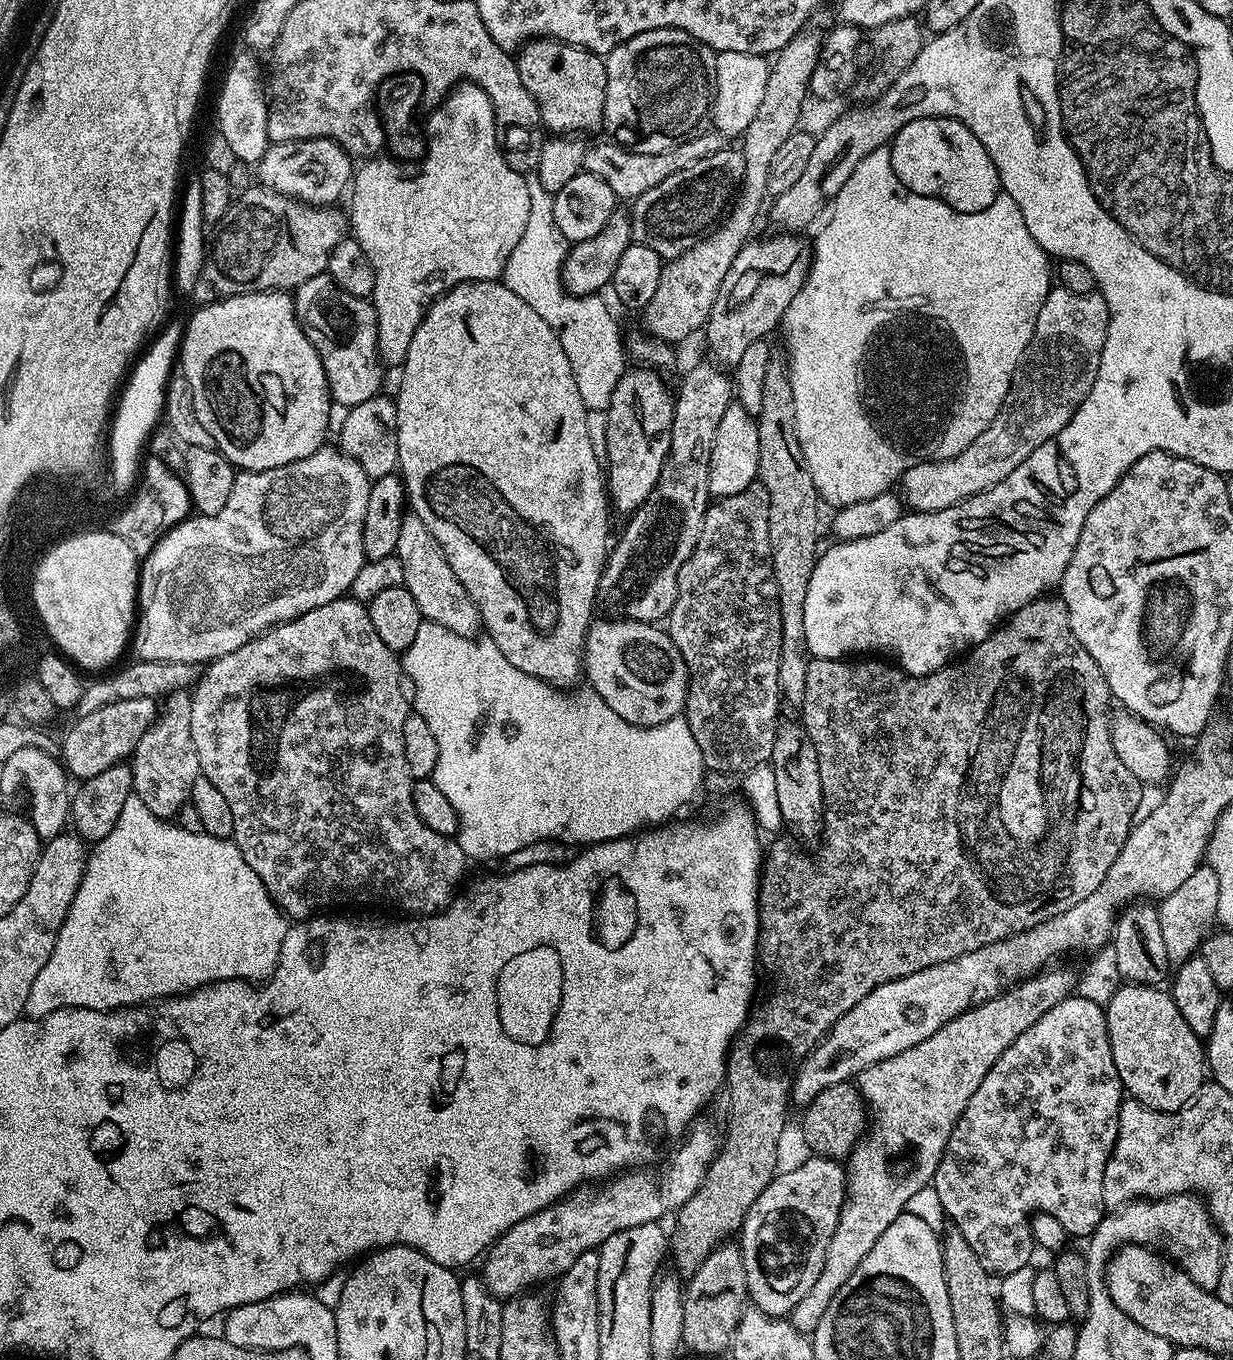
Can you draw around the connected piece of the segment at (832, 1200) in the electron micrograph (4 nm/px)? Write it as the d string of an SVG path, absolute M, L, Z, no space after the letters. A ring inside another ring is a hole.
M813 1155L811 1159L773 1176L738 1229L748 1300L771 1316L784 1318L791 1314L810 1286L814 1286L818 1274L822 1274L826 1246L834 1238L846 1199L845 1165L827 1156Z

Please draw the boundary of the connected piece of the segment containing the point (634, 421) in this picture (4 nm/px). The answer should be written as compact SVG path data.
M632 366L625 371L621 380L614 387L613 397L610 398L610 404L606 411L606 417L608 417L608 425L604 428L604 448L602 444L602 456L606 461L606 491L610 497L610 504L613 509L616 508L623 514L631 514L636 509L641 508L646 502L646 498L654 490L654 486L658 482L658 478L662 474L662 466L664 465L664 459L668 456L670 450L670 438L672 437L672 410L674 407L674 396L673 393L668 393L668 388L659 380L655 371L649 370L643 366Z

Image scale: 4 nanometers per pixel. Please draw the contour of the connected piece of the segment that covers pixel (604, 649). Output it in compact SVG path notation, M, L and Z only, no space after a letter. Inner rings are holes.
M598 618L593 619L588 626L588 632L586 635L586 643L584 645L584 649L582 651L582 664L586 669L586 676L588 672L588 680L590 683L591 691L596 692L604 699L606 702L606 706L610 706L610 710L614 710L614 714L618 714L618 718L626 718L626 722L630 722L634 726L642 726L643 728L649 728L650 726L654 726L655 724L661 724L662 722L666 722L670 718L674 718L675 716L681 715L684 711L684 699L688 696L688 671L686 670L686 662L682 658L682 654L678 654L678 646L674 646L674 642L670 639L667 634L667 631L663 627L655 628L652 624L643 624L640 620L598 620Z

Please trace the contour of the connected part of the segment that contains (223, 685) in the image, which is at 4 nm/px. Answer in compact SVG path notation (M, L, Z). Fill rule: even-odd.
M341 598L278 624L238 650L211 661L191 689L192 705L188 708L186 719L190 738L194 738L201 773L214 782L222 798L226 798L230 814L234 814L234 843L242 858L246 858L250 870L262 878L273 902L289 921L311 920L313 916L328 910L324 908L344 910L340 908L348 908L351 904L393 904L404 914L443 912L461 887L460 879L464 876L466 863L463 850L453 837L434 834L434 830L422 822L414 806L414 781L410 766L406 766L406 746L402 746L402 726L406 726L406 718L410 715L410 696L404 693L403 683L401 661L397 653L387 649L382 639L378 638L367 607L353 598Z

